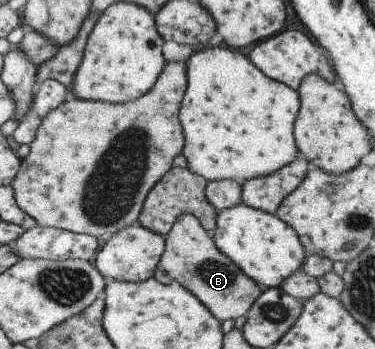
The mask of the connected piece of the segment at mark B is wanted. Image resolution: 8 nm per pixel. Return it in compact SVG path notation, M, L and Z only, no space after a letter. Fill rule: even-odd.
M181 214L163 238L164 250L152 277L162 284L177 281L220 322L225 319L234 320L246 313L263 290L217 249L212 233L209 233L194 215Z

